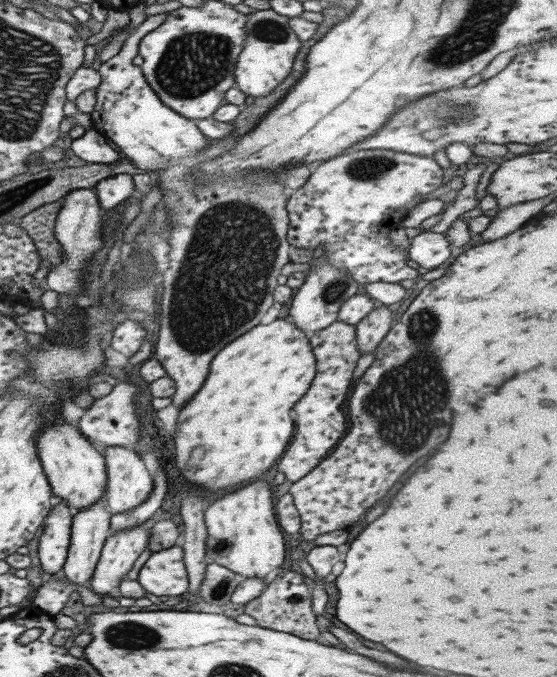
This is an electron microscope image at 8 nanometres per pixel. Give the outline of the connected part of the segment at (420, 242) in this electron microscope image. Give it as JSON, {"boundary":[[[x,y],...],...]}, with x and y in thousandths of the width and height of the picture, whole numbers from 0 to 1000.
{"boundary":[[[758,338],[754,346],[736,353],[736,359],[732,381],[761,397],[783,397],[808,381],[810,368],[797,344]]]}

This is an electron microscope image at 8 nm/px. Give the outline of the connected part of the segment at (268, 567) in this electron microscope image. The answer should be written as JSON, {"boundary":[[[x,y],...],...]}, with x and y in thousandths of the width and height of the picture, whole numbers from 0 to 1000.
{"boundary":[[[465,708],[375,744],[366,755],[373,786],[370,830],[388,830],[440,854],[476,857],[483,857],[504,839],[513,824],[513,801],[496,770],[485,718],[488,715]]]}

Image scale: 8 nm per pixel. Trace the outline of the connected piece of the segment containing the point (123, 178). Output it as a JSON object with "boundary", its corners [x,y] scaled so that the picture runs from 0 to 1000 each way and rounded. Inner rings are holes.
{"boundary":[[[212,257],[176,267],[169,276],[178,303],[187,310],[205,310],[208,304],[223,301],[239,285],[244,285],[239,260]]]}

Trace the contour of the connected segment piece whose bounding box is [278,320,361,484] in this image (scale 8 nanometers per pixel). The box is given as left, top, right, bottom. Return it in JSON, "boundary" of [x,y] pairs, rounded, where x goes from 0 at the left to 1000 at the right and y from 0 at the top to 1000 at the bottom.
{"boundary":[[[607,473],[589,484],[558,493],[555,504],[567,529],[567,555],[557,566],[549,585],[528,600],[528,609],[531,609],[528,647],[517,665],[506,672],[506,679],[499,682],[499,694],[510,699],[513,708],[526,715],[566,693],[618,644],[625,629],[619,601],[636,545],[648,526],[637,480]]]}

